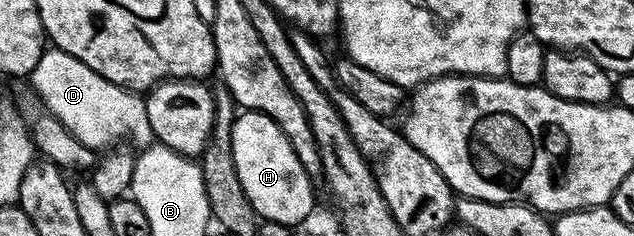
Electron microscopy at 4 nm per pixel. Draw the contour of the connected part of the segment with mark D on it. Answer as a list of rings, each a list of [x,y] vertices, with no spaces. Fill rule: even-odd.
[[[47,48],[28,75],[37,100],[51,113],[80,143],[89,149],[106,151],[117,146],[125,137],[130,137],[131,146],[139,145],[139,150],[146,150],[155,144],[152,123],[148,123],[146,102],[137,92],[120,87],[104,75],[92,71],[80,59],[68,55],[68,51]]]

